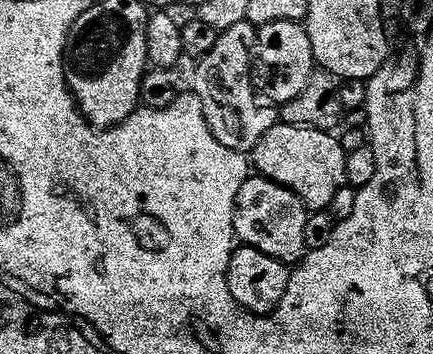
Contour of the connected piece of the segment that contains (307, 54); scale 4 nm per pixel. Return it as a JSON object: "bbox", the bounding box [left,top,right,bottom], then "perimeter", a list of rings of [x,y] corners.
{"bbox":[252,20,316,106],"perimeter":[[[269,20],[256,33],[255,63],[252,84],[256,93],[268,103],[282,106],[297,98],[309,84],[316,69],[315,55],[306,27],[300,21]]]}

